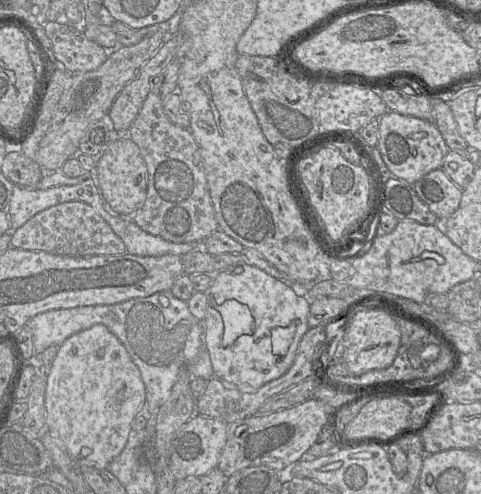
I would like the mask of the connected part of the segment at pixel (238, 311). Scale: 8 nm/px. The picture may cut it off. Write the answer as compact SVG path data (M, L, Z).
M228 299L219 306L219 312L224 323L223 347L229 347L241 335L253 333L254 320L245 304Z

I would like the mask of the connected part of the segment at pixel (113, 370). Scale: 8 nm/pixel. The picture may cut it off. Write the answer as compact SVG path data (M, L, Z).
M102 324L82 330L59 345L46 379L45 409L47 430L65 446L79 467L107 469L122 452L133 419L145 411L146 389L140 371L124 345Z

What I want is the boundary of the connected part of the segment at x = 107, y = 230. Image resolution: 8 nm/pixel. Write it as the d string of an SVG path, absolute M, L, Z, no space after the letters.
M70 201L49 207L10 233L11 246L24 250L41 250L73 257L120 255L127 252L124 242L109 224L91 205L82 201Z

